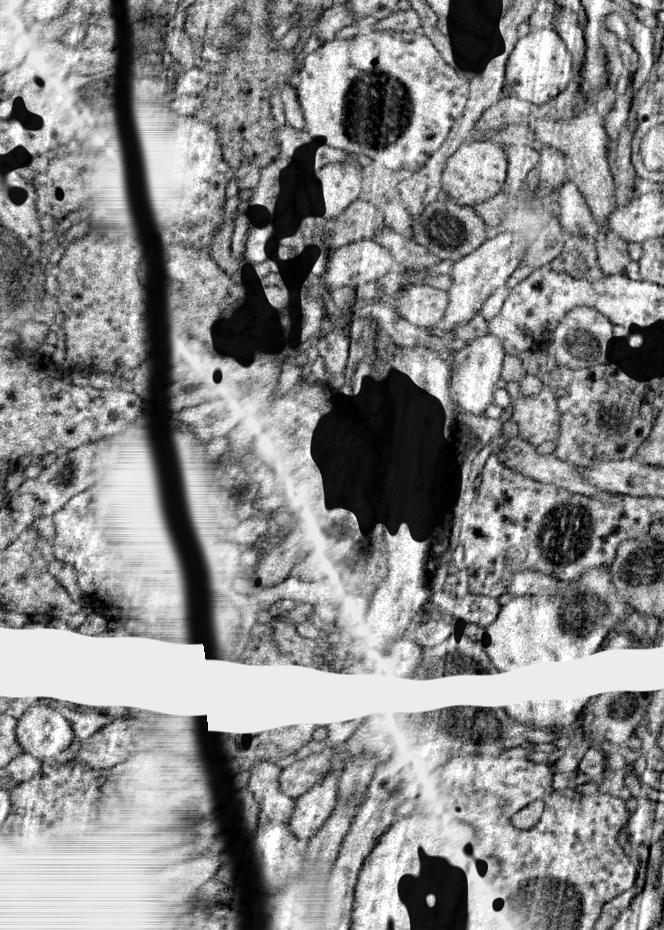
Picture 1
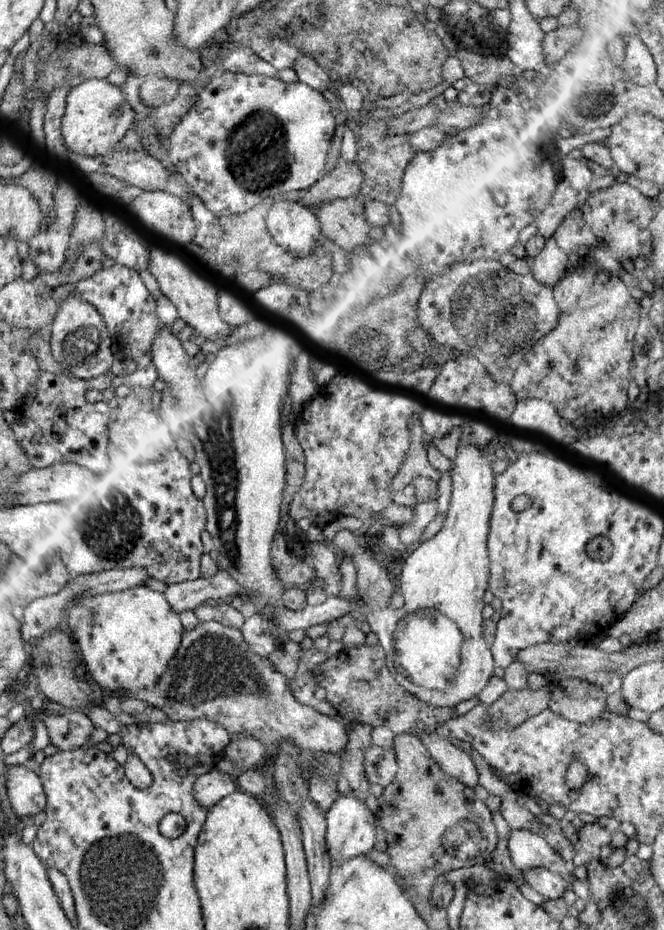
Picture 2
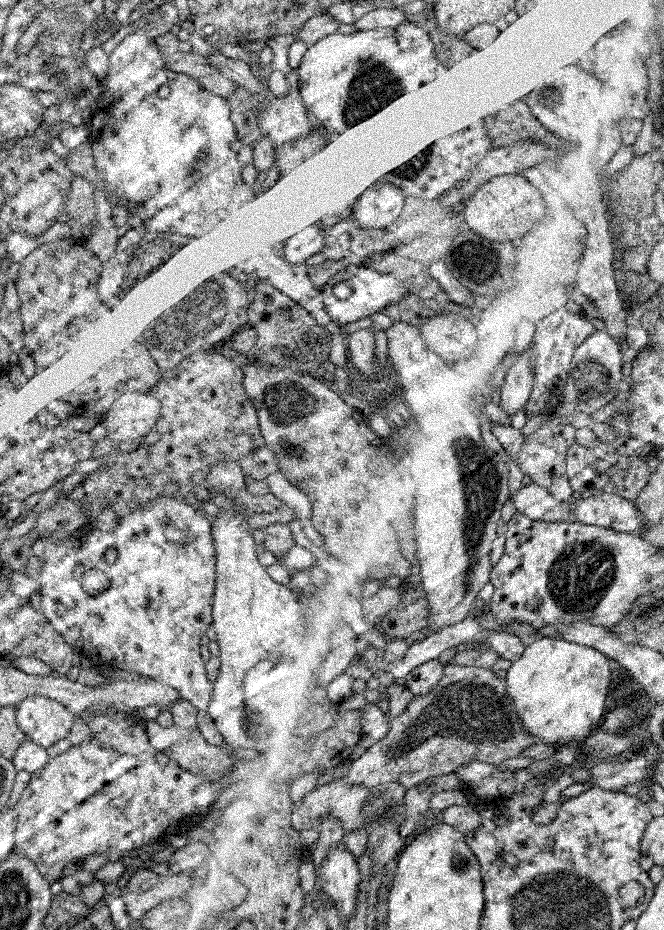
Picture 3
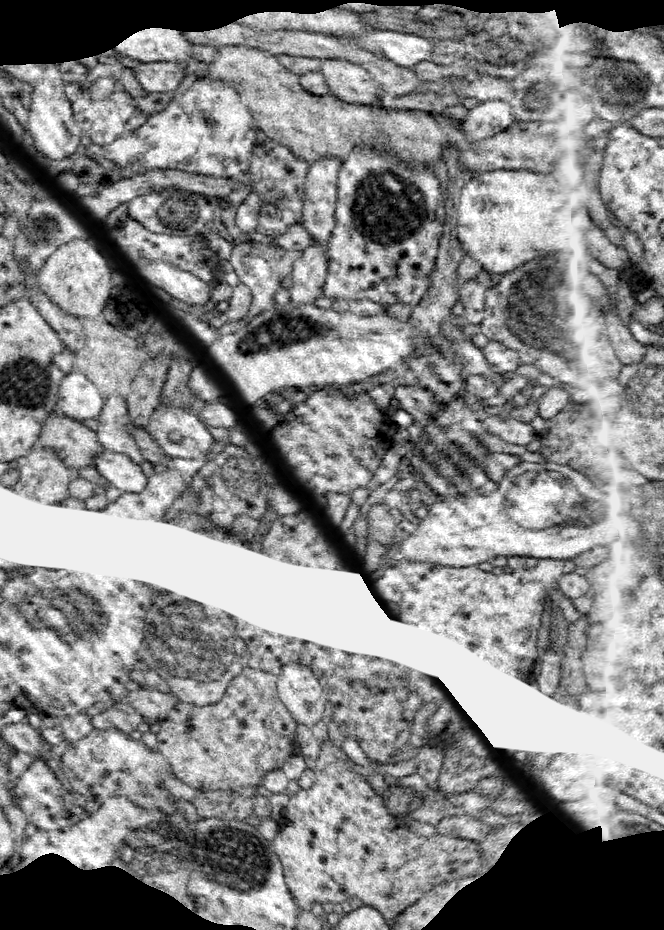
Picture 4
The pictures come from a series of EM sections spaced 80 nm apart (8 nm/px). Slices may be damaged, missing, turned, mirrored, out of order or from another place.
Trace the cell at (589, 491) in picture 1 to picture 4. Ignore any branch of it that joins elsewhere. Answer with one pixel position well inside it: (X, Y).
(309, 276)

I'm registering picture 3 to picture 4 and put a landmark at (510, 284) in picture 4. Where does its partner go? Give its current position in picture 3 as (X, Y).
(492, 689)

